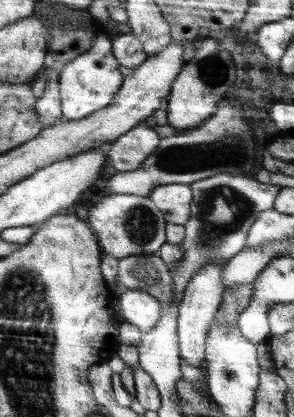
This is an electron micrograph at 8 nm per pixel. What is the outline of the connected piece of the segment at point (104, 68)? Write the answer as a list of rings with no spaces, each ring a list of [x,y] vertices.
[[[100,34],[92,50],[64,66],[61,73],[61,95],[66,120],[82,120],[113,104],[125,84],[121,62],[115,53],[115,37]]]

